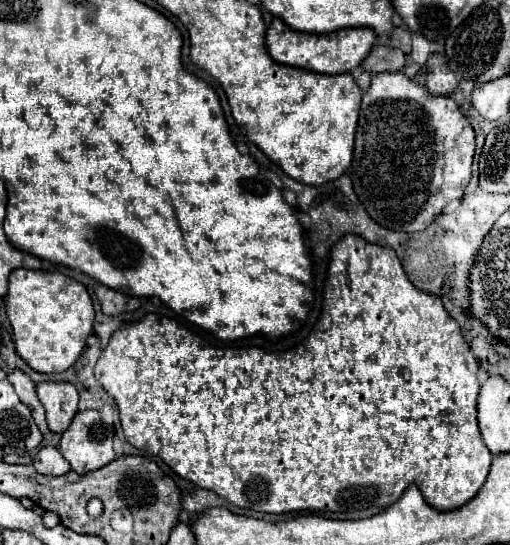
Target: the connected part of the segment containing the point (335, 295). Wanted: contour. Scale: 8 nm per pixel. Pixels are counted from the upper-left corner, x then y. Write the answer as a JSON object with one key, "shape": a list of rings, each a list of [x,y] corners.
{"shape":[[[346,234],[330,254],[328,280],[324,288],[324,310],[310,334],[310,342],[302,342],[300,346],[288,352],[264,352],[260,348],[246,348],[236,352],[236,348],[214,348],[202,336],[190,332],[176,320],[148,314],[140,322],[124,324],[118,328],[106,350],[102,352],[96,364],[96,378],[104,386],[108,394],[114,396],[116,406],[120,410],[120,424],[126,440],[142,450],[162,458],[178,476],[194,482],[198,488],[206,488],[216,492],[218,496],[230,500],[232,504],[248,510],[282,514],[282,512],[350,512],[362,508],[386,508],[394,504],[406,486],[416,484],[424,496],[424,500],[440,510],[456,510],[464,506],[468,500],[478,494],[482,484],[486,482],[488,468],[492,462],[492,454],[480,438],[478,420],[476,420],[476,398],[480,392],[478,382],[478,364],[464,342],[458,324],[448,318],[442,300],[438,296],[430,296],[420,292],[410,284],[402,264],[390,248],[382,248],[378,244],[368,244],[356,234]]]}

